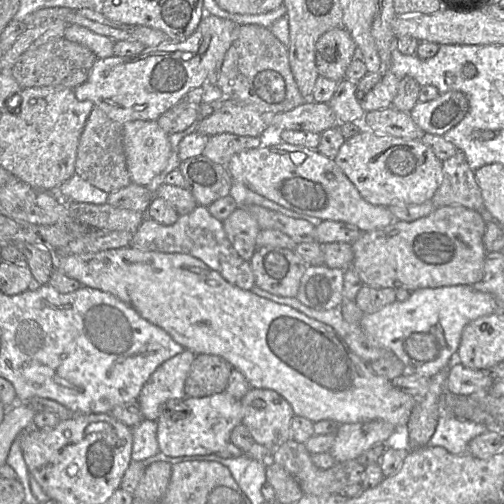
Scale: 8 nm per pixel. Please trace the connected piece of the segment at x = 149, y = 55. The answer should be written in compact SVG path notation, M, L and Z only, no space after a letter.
M205 14L196 31L181 41L146 47L135 56L97 58L87 80L73 89L80 101L91 101L111 120L124 125L134 120L156 121L182 101L193 88L211 81L237 37L240 25Z

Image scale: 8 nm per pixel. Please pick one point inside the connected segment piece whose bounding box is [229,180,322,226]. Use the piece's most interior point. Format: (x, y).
(243, 196)

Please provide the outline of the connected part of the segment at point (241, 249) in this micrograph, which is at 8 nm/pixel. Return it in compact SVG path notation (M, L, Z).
M237 208L222 221L225 233L241 258L250 261L258 249L256 238L261 230L245 208Z

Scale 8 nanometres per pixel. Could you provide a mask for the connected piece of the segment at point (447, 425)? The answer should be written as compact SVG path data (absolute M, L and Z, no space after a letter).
M442 415L427 446L441 446L453 454L467 455L469 441L487 430L484 424Z

